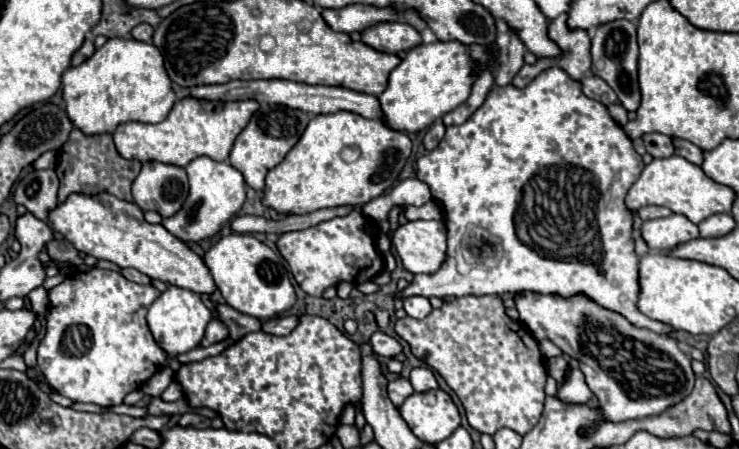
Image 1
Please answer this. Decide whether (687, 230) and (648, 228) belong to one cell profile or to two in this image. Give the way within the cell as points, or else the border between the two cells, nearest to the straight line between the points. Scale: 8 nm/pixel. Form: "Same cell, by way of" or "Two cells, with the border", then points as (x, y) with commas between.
Same cell, by way of (686, 227), (669, 234)

